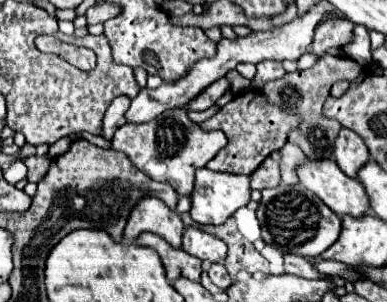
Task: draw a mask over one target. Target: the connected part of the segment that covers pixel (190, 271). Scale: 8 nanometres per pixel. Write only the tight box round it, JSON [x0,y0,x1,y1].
[135,233,201,281]

